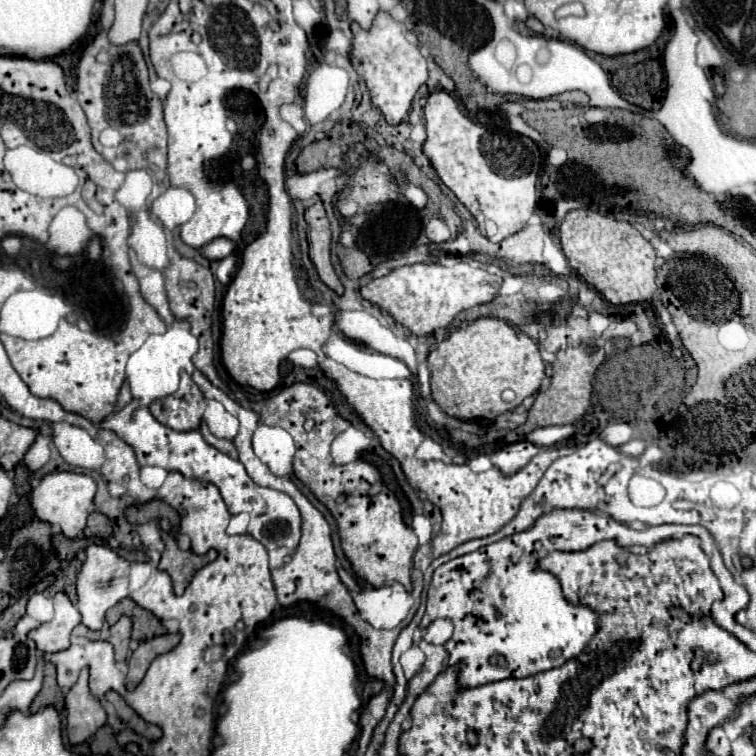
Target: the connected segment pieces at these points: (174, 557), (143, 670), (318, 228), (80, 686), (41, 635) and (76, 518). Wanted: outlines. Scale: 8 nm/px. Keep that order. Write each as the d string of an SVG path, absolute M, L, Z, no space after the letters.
M163 532L163 538L165 538L165 552L161 556L161 562L159 562L159 570L167 572L173 580L173 592L177 596L183 594L183 590L187 588L187 584L191 582L193 574L203 568L205 564L209 564L209 558L207 554L205 556L197 556L193 552L183 552L179 550L175 538L171 538L171 534L165 534Z
M167 634L167 636L159 636L153 638L149 642L141 642L139 648L131 654L129 658L129 674L127 674L127 688L135 690L139 686L139 682L143 680L143 676L147 674L151 662L161 656L171 652L175 646L179 644L179 634Z
M315 202L305 212L307 220L307 240L309 240L309 258L317 268L317 274L323 284L327 284L335 294L343 294L343 284L337 278L331 264L331 226L325 214L323 202Z
M83 668L77 684L65 696L67 738L71 746L87 742L107 722L107 714L103 706L89 692L87 678L89 672L87 668Z
M59 592L53 596L55 604L55 618L39 628L31 630L29 636L37 644L41 652L61 652L69 648L71 630L81 622L79 610L69 602L67 594Z
M57 472L47 474L41 484L33 490L31 506L35 510L35 516L43 522L49 522L51 526L59 528L69 540L81 538L85 530L87 516L93 510L93 496L95 496L97 484L91 476L79 474L79 472Z

